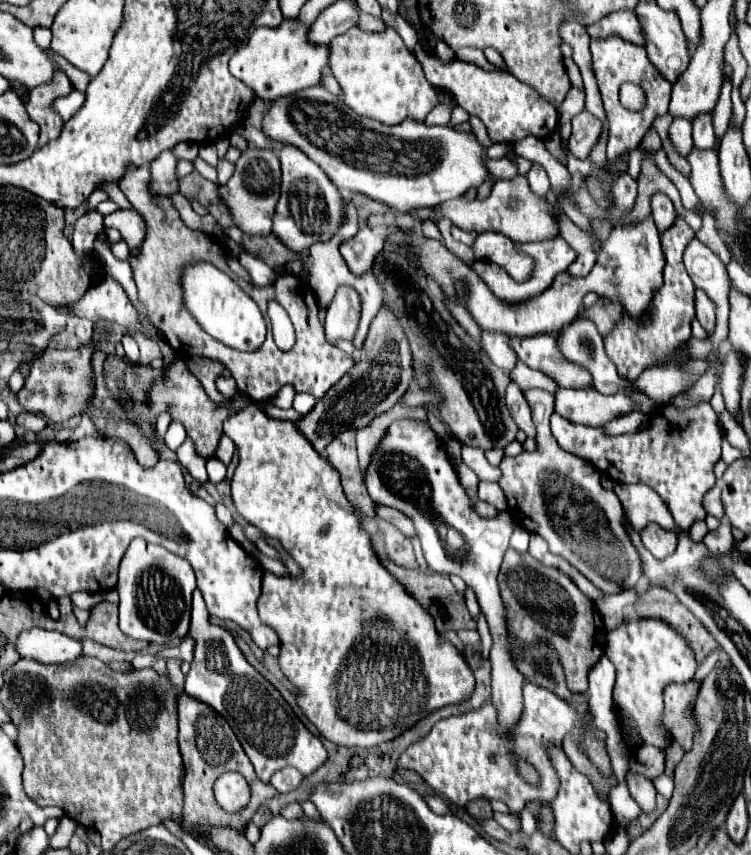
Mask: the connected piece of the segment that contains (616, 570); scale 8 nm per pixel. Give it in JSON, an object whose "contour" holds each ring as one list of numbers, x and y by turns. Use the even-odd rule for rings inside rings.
{"contour":[[532,389,524,393,524,397,530,403,532,419,536,425,536,451,524,451,522,443,516,440,504,449,504,456,515,456,504,457,500,463,500,487,504,489,508,499,508,513,520,527,540,535,548,543,550,553,564,557,606,595,636,587,642,573,654,569,660,561,650,557,640,541,640,533,636,533,630,523,626,523,630,531,628,537,624,529,622,503,618,501,614,491,606,491,600,485,598,469,594,469,594,465,590,465,588,461,566,453,554,441,550,433,554,395,546,393,544,389],[630,539,634,541,638,553],[638,555,642,555,642,565]]}

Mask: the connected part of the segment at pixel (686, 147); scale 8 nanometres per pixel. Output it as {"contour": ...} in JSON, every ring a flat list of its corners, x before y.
{"contour":[[678,117,672,121,670,129,668,129,668,137,672,141,672,145,676,147,676,151,686,157,690,151,692,151,692,123]]}

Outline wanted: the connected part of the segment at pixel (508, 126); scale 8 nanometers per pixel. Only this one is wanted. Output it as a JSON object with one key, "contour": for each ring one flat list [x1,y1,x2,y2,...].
{"contour":[[420,45,414,47,412,53,418,57,418,63,426,73,426,79,434,87,450,93,456,99,456,103,462,109,466,109,470,115,476,115,478,119,482,119,482,123,488,129,488,135,494,141,516,143,526,135,546,139,550,133,556,131,556,123,558,123,556,109,548,105,544,99,540,99,528,85,520,83,514,75,504,71,486,71,474,63,466,63,458,59,444,63,438,55,434,55,432,51]]}

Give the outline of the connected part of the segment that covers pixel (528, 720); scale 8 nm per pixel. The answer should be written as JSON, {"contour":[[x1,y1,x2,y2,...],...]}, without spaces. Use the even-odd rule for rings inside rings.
{"contour":[[528,681,522,685,522,695,522,717,508,731,502,731,494,705,484,703,476,711,438,721,426,737,412,743,398,757,396,769,410,769,418,773,428,787,458,807,484,797,488,801,504,801,510,811,520,813,526,801,552,801,558,791,558,777,552,769,552,763,546,759,544,747,550,741,560,743,566,733,580,735,578,713,552,691],[518,759,534,763,534,769,540,775,538,785,529,785,518,775]]}

